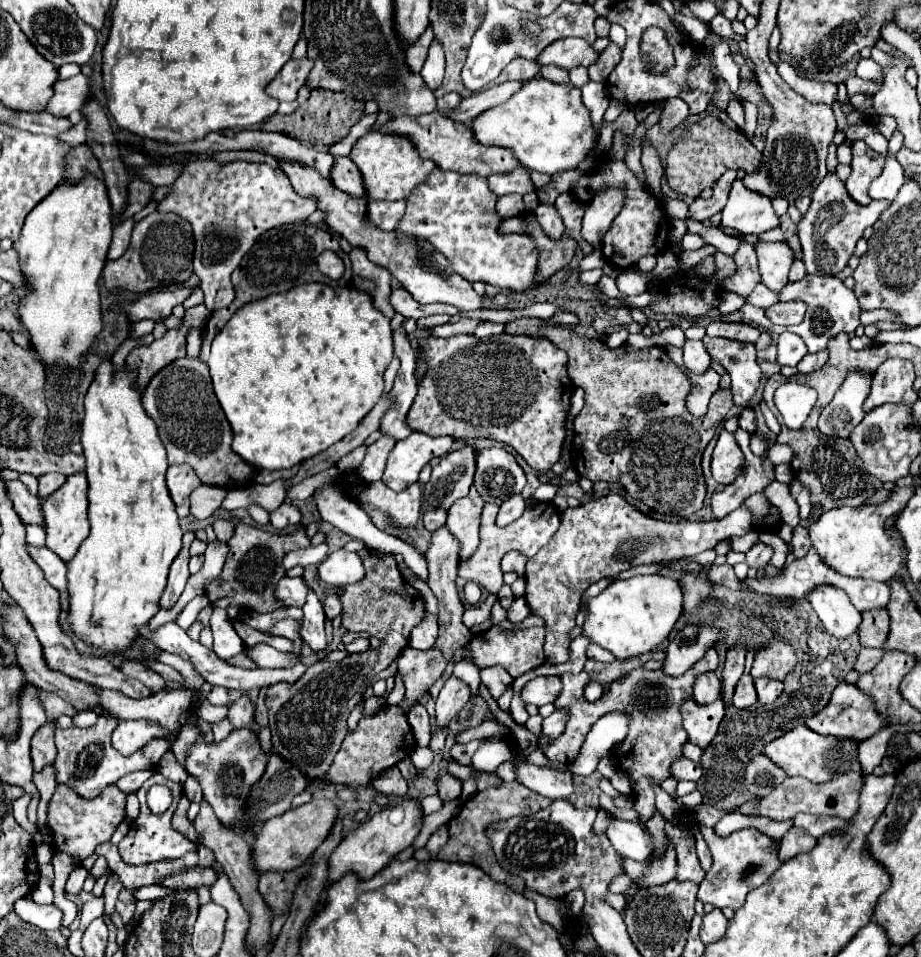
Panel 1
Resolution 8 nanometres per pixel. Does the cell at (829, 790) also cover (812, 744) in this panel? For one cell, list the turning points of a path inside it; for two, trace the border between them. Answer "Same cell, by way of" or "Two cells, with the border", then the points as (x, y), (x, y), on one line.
Two cells, with the border (787, 776), (800, 776), (814, 783), (823, 783), (824, 781), (832, 780), (832, 777), (837, 776), (839, 772), (844, 772), (850, 767), (852, 762)

